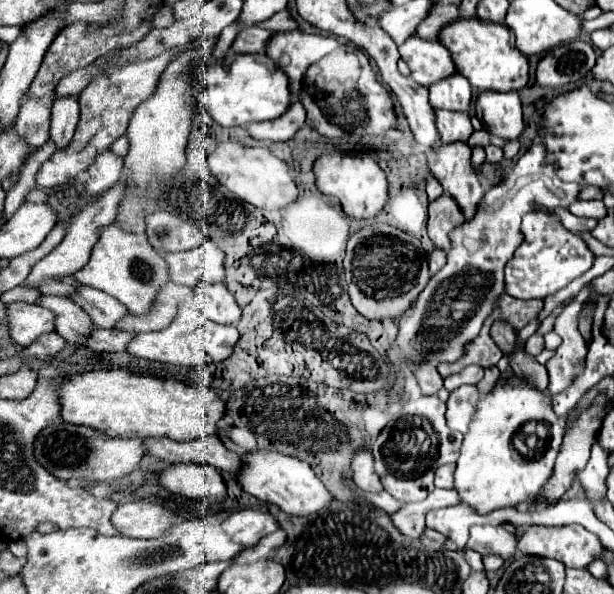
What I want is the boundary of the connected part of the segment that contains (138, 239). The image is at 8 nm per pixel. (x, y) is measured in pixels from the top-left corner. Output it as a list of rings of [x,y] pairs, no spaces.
[[[106,226],[102,230],[100,240],[96,242],[90,262],[74,274],[74,278],[80,284],[92,286],[96,290],[102,290],[110,296],[114,296],[118,302],[122,302],[132,314],[146,316],[154,308],[154,300],[160,292],[160,288],[170,282],[168,264],[166,260],[150,246],[146,234],[126,234],[122,228]]]

